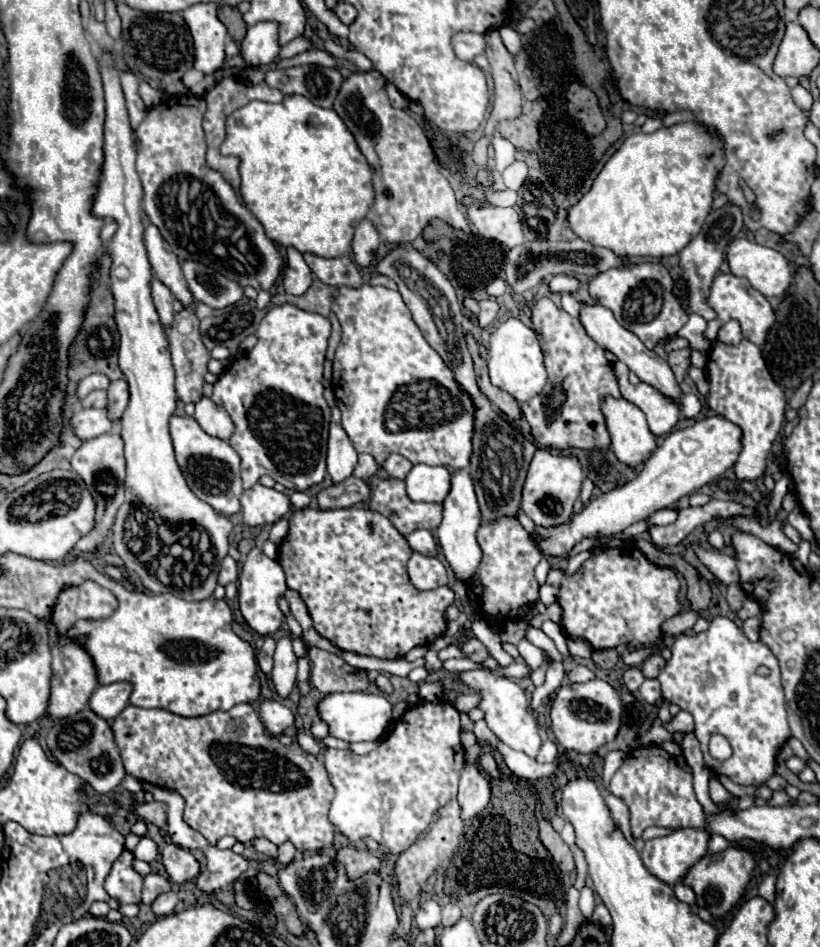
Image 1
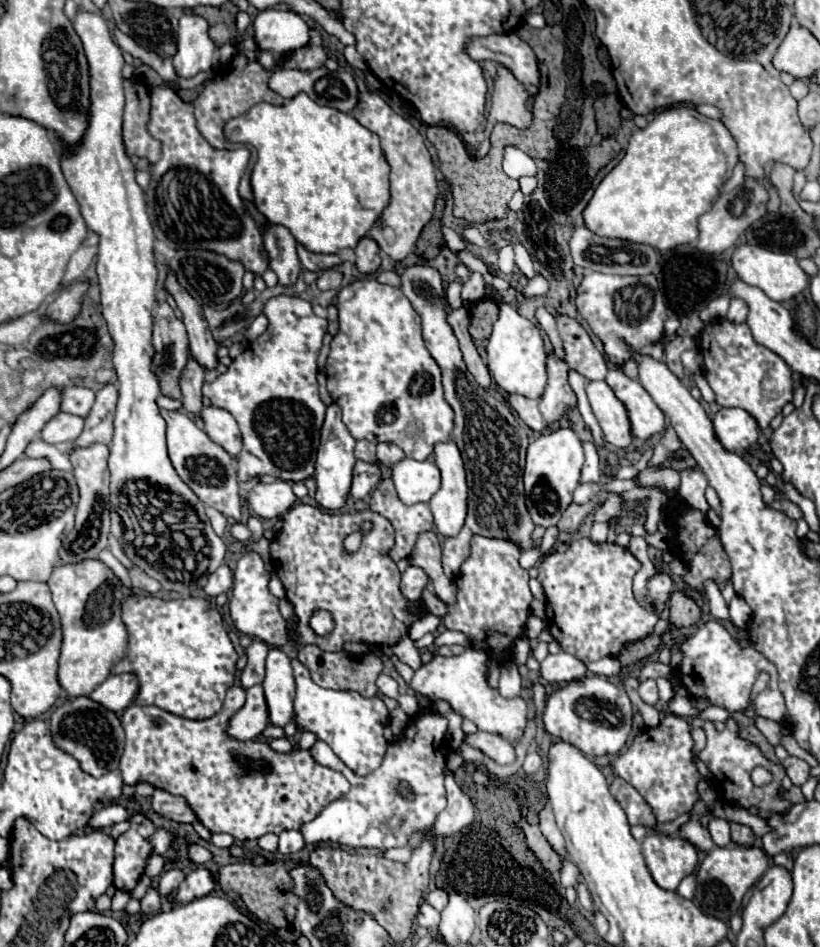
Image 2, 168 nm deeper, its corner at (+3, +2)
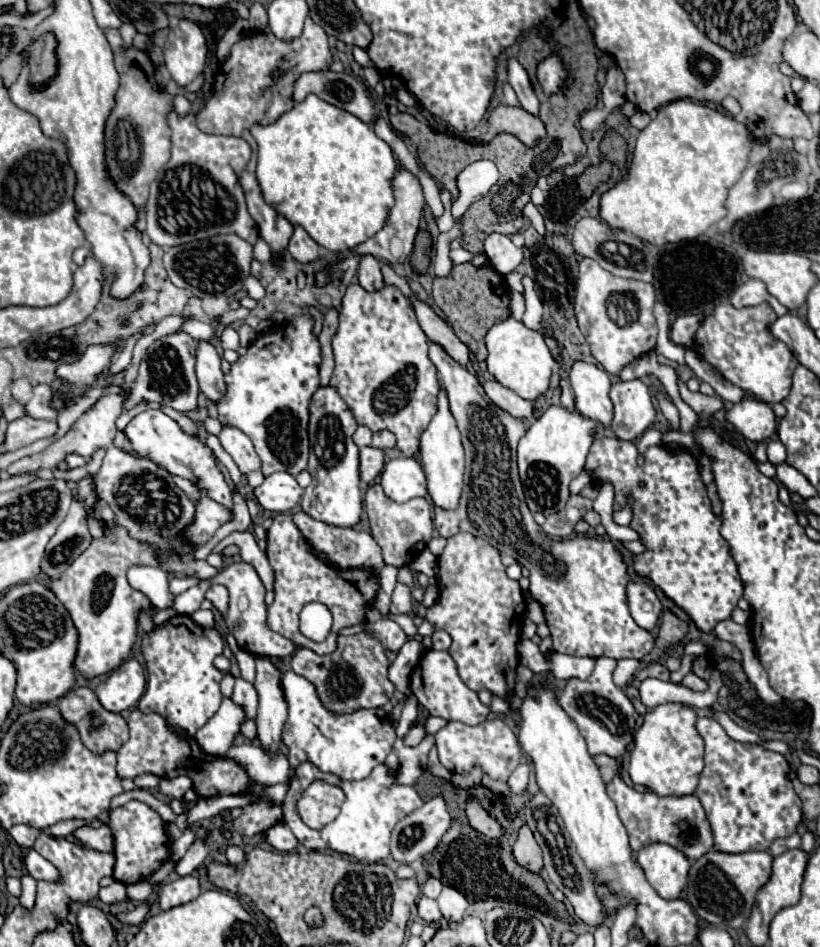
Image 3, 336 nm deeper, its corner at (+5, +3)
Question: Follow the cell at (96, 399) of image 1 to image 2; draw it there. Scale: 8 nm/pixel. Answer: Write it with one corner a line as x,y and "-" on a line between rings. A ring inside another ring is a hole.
61,387
61,411
85,417
95,401
95,393
87,387

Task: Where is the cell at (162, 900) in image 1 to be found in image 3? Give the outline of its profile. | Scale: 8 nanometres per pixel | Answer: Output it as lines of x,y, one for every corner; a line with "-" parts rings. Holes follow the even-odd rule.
195,842
187,854
177,862
175,866
175,874
177,876
187,876
187,874
193,874
195,868
203,862
203,858
207,856
207,846
203,842

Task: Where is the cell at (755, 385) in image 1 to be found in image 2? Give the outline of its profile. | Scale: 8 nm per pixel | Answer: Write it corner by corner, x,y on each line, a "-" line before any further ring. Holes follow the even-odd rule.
727,319
715,321
701,329
697,341
699,351
703,353
705,377
715,391
719,405
743,407
757,419
759,427
765,429
783,405
793,401
793,371
777,353
755,343
747,323
733,323

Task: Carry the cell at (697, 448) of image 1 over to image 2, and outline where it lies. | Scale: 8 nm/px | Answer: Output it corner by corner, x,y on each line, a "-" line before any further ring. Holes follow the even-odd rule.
721,409
713,415
713,425
719,441
727,451
743,451
757,443
761,429
745,409

